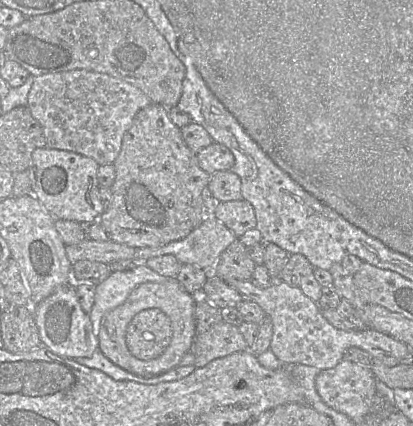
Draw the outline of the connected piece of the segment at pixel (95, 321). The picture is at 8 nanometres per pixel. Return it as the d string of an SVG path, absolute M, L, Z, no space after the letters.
M138 263L127 271L112 272L96 286L95 302L90 313L94 334L98 337L102 317L122 304L136 286L145 282L163 282L171 278L160 275L145 263Z

